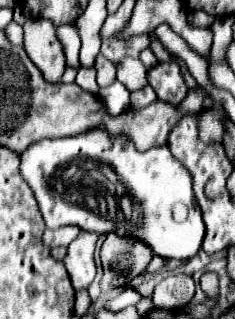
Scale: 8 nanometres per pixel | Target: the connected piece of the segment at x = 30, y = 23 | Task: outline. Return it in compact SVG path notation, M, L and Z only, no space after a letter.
M42 17L28 19L24 23L24 49L48 83L60 81L66 69L66 57L52 21Z

